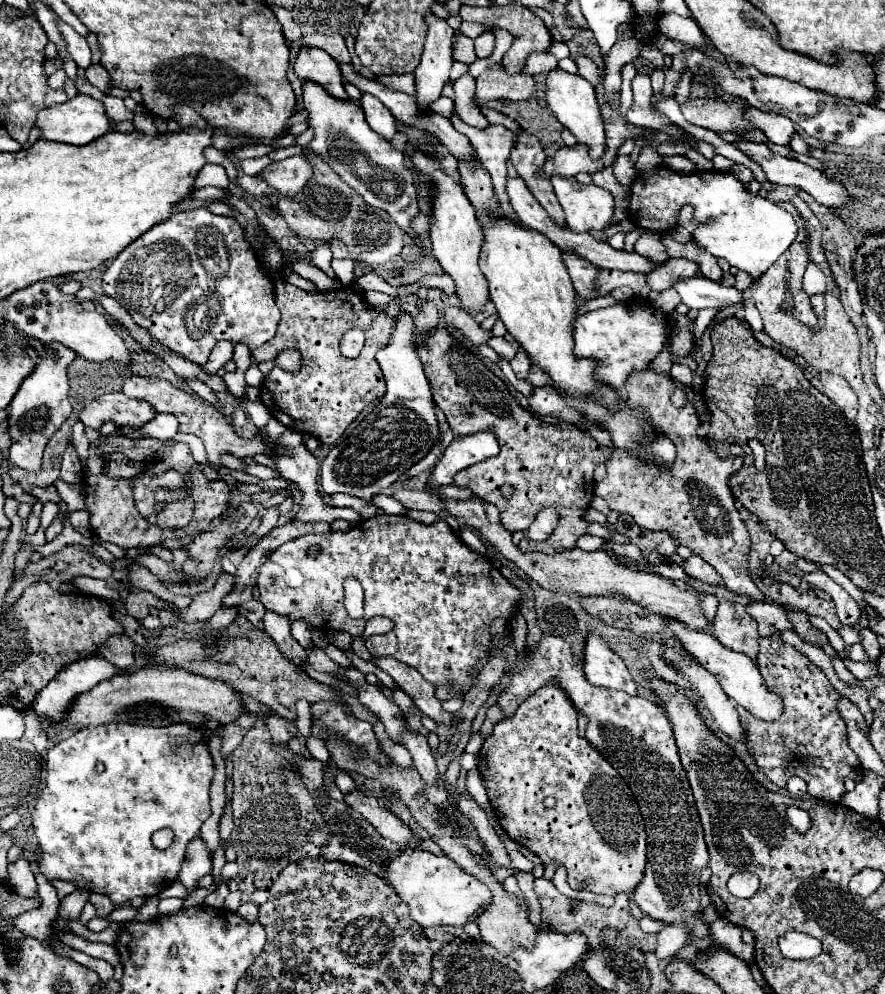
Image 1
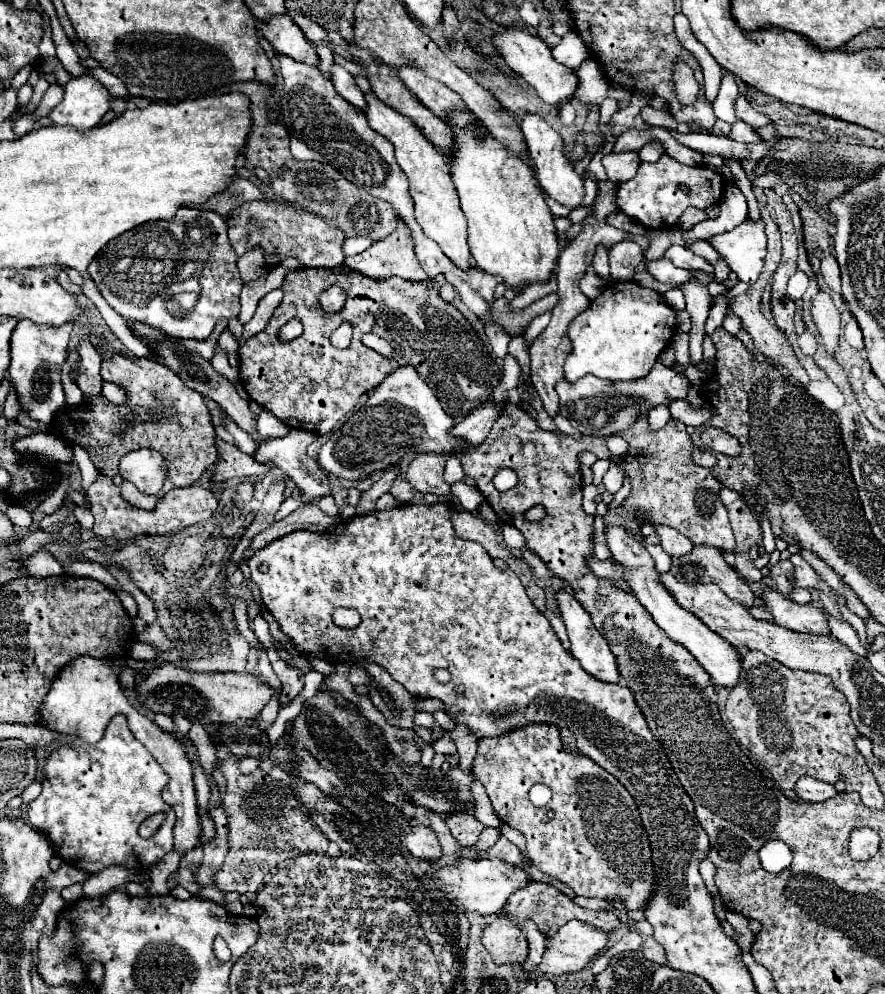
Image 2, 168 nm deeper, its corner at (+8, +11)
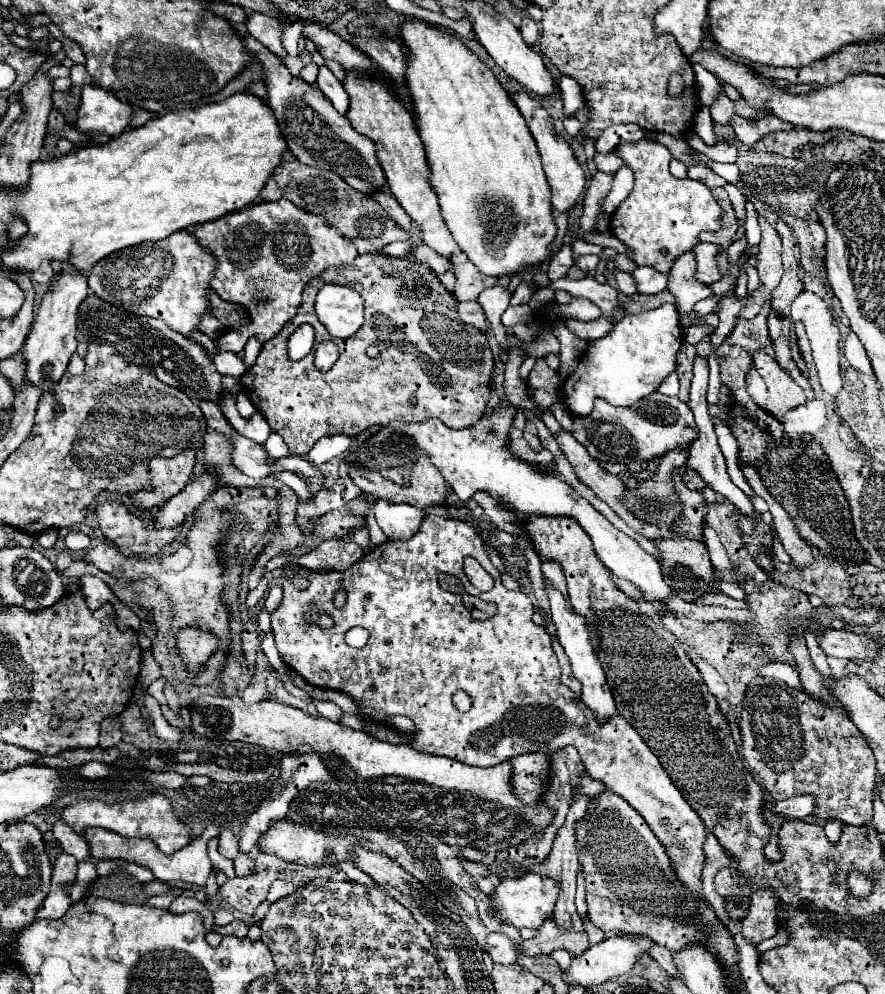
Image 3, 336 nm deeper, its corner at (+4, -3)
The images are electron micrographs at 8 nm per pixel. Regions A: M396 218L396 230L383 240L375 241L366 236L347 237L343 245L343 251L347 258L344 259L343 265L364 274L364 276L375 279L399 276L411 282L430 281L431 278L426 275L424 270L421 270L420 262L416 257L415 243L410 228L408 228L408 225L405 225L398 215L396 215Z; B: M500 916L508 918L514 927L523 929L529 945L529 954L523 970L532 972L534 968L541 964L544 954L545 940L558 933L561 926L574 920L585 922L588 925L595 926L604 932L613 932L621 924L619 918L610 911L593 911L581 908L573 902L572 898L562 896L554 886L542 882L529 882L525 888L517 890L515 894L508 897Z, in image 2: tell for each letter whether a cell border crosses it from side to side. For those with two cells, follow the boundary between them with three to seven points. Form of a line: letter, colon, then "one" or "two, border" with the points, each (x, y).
A: two, border (374, 240), (361, 252), (347, 256)
B: two, border (523, 928), (523, 925), (529, 920), (547, 938)

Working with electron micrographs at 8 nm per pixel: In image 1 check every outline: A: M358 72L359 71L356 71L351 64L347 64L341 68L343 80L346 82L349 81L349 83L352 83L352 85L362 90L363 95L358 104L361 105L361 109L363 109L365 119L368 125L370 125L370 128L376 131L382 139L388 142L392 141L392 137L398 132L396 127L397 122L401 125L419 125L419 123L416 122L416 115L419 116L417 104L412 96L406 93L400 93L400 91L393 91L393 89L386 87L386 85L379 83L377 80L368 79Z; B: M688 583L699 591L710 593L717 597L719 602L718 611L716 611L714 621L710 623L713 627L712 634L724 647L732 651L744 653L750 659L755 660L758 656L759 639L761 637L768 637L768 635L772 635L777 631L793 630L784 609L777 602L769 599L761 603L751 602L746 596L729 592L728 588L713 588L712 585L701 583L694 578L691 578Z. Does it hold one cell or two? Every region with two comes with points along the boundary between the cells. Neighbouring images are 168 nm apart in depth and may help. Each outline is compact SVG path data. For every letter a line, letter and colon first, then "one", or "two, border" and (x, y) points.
A: two, border (363, 93), (368, 92), (374, 95), (393, 114), (397, 121)
B: two, border (751, 602), (746, 606), (745, 611), (756, 624), (757, 631), (761, 636)

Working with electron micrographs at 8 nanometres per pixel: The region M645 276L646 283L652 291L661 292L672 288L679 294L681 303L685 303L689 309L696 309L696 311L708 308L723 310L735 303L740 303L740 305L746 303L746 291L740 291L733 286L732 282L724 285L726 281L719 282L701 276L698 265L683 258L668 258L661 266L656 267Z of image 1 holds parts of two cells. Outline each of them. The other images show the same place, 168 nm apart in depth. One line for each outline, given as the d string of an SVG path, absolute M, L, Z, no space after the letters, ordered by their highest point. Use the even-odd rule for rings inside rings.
M668 258L661 266L645 276L649 288L661 292L673 288L678 281L699 275L699 267L694 262L683 258Z
M699 275L678 281L672 289L679 294L681 303L696 311L708 308L723 310L735 303L745 304L746 291L740 291L732 282L729 285L725 283Z

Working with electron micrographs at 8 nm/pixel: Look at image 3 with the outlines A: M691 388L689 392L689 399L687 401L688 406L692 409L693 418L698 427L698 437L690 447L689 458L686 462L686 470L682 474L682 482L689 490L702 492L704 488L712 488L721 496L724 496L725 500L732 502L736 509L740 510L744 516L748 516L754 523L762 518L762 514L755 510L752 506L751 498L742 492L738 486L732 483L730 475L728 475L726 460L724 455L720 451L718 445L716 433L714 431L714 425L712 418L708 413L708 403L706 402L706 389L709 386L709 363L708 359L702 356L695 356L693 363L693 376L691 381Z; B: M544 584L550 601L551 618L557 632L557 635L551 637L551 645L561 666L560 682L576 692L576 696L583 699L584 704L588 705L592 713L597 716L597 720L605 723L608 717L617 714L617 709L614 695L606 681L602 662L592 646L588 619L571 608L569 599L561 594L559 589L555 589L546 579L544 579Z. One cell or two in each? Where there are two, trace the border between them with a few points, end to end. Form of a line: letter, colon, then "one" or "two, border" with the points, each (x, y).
A: two, border (686, 468), (694, 470), (708, 487)
B: two, border (557, 635), (558, 641), (569, 661), (571, 671), (580, 683), (581, 696)

